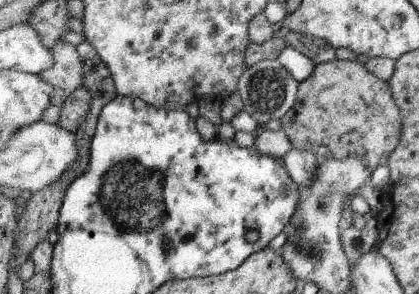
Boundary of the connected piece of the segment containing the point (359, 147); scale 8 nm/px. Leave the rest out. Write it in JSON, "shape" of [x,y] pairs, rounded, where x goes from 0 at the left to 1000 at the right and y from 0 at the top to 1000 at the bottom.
{"shape":[[[797,201],[759,218],[742,259],[714,282],[704,354],[671,405],[671,429],[704,507],[742,514],[766,548],[778,534],[823,544],[833,527],[869,531],[878,568],[893,582],[900,565],[924,558],[936,517],[952,497],[962,395],[928,279],[905,269],[854,207]]]}

